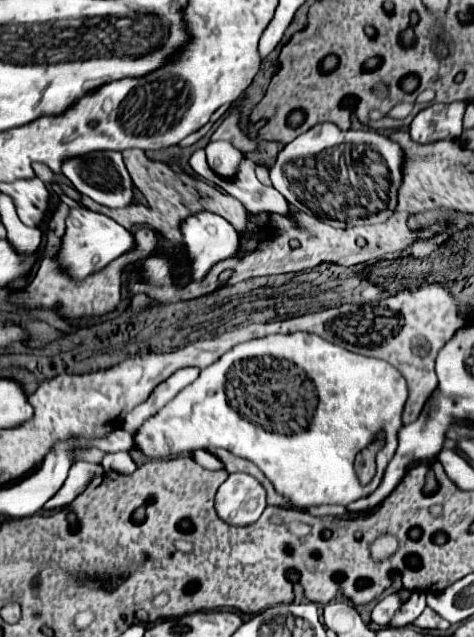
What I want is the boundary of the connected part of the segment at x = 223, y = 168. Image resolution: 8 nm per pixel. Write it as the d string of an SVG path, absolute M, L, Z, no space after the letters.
M209 142L207 148L207 162L213 172L217 172L221 178L231 178L235 176L237 164L241 160L241 152L235 150L229 142Z

